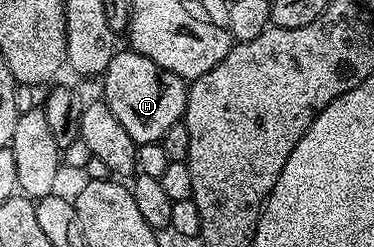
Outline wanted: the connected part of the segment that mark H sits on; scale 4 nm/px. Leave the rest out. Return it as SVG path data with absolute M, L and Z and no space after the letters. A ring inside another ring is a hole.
M130 49L116 50L113 61L103 70L101 76L103 82L102 102L109 105L113 117L121 121L121 126L125 128L125 133L133 137L136 145L140 143L158 143L169 129L169 125L180 122L184 118L187 109L187 89L188 80L182 79L177 73L169 73L169 69L161 69L149 57Z

